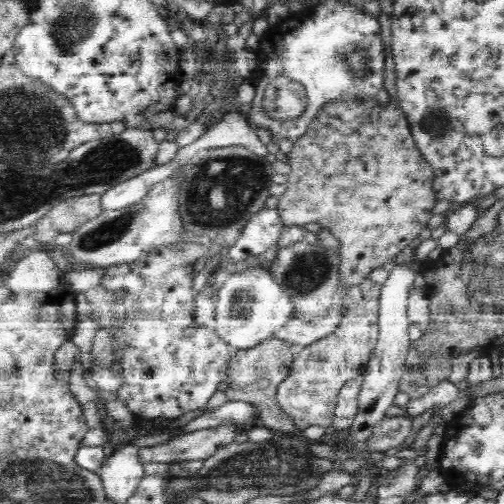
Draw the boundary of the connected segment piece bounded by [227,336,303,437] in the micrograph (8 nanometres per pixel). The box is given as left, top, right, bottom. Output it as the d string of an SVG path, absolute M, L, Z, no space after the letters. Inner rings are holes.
M274 336L259 342L256 346L244 350L238 349L236 355L228 361L227 378L231 390L227 395L230 400L250 403L259 410L256 426L266 427L272 432L278 430L282 434L303 437L303 431L294 425L293 419L278 406L277 401L278 385L286 380L294 360L291 346L292 343Z

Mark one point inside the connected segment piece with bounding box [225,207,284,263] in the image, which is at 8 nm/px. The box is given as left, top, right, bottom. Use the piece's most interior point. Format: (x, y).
(262, 231)

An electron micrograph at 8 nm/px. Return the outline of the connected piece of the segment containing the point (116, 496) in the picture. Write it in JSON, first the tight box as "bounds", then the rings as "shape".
{"bounds":[98,442,145,503],"shape":[[[130,442],[115,450],[98,469],[106,494],[117,503],[130,498],[139,480],[145,475],[138,450],[139,448]]]}

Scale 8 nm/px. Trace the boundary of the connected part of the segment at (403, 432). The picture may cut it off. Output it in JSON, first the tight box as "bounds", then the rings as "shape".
{"bounds":[367,416,412,453],"shape":[[[402,416],[382,418],[367,440],[369,450],[390,453],[394,448],[408,438],[412,429],[412,419]]]}

